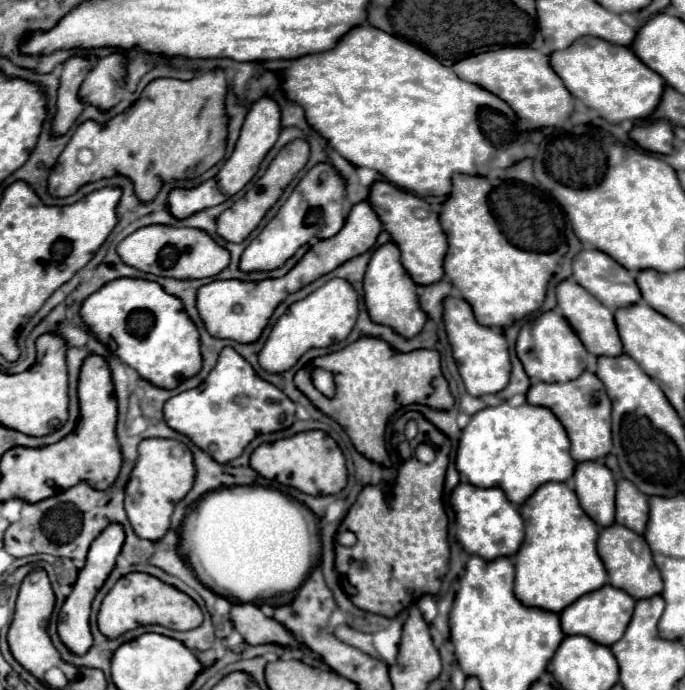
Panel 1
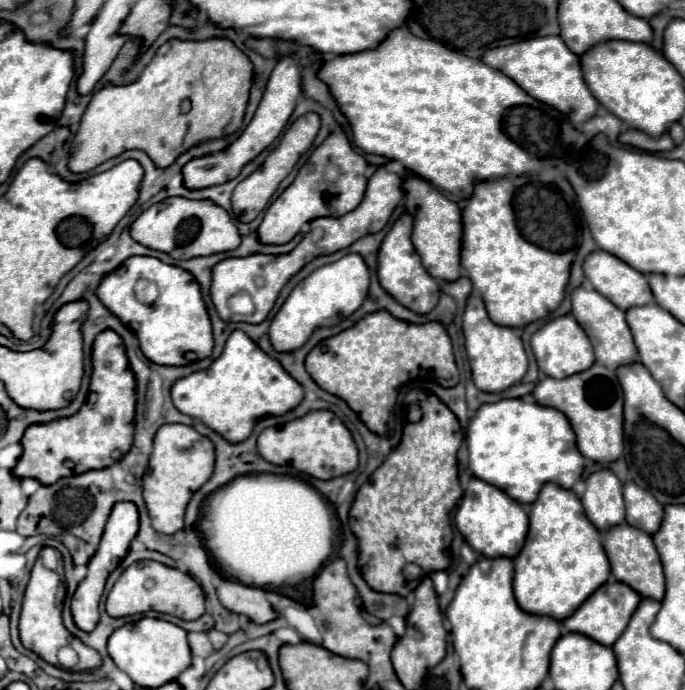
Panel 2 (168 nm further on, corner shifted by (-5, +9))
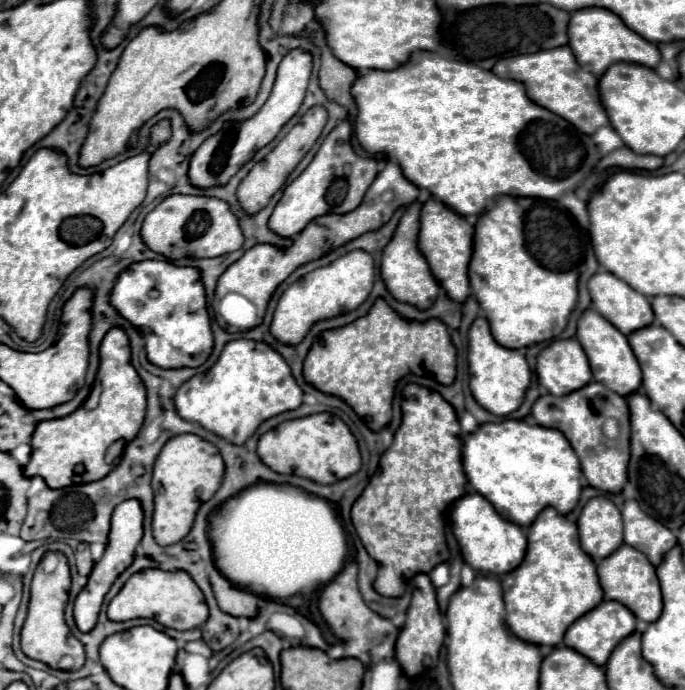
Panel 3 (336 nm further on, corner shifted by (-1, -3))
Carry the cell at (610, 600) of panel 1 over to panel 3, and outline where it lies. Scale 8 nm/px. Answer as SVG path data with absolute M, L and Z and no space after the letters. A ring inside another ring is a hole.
M603 600L597 608L593 608L591 612L587 612L585 616L581 616L579 620L575 620L569 626L569 630L565 632L565 644L569 648L581 652L593 664L603 666L607 662L609 654L613 652L613 648L635 632L635 624L637 624L637 620L635 620L633 612L629 612L629 608L625 608L623 604L617 604L613 600Z

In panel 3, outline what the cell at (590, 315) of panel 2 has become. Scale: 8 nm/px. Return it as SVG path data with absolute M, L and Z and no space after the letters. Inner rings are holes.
M593 308L585 310L583 316L579 318L577 340L581 342L581 346L589 358L595 382L605 384L609 390L617 392L619 396L629 396L641 388L641 368L637 364L637 358L633 356L633 350L627 342L627 336L617 332L617 328L613 328L613 324L609 324Z

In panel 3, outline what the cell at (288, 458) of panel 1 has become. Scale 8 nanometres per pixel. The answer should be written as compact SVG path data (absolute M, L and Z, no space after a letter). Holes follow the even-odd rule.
M329 412L281 422L259 438L257 454L275 472L297 474L319 484L333 484L361 468L361 454L355 436L339 416Z

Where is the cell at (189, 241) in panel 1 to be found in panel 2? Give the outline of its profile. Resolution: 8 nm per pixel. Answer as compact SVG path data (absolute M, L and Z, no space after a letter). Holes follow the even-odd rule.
M167 198L147 208L129 230L131 238L151 250L169 254L175 260L189 260L195 256L211 256L219 252L235 250L241 244L239 232L229 214L209 200L185 200Z

